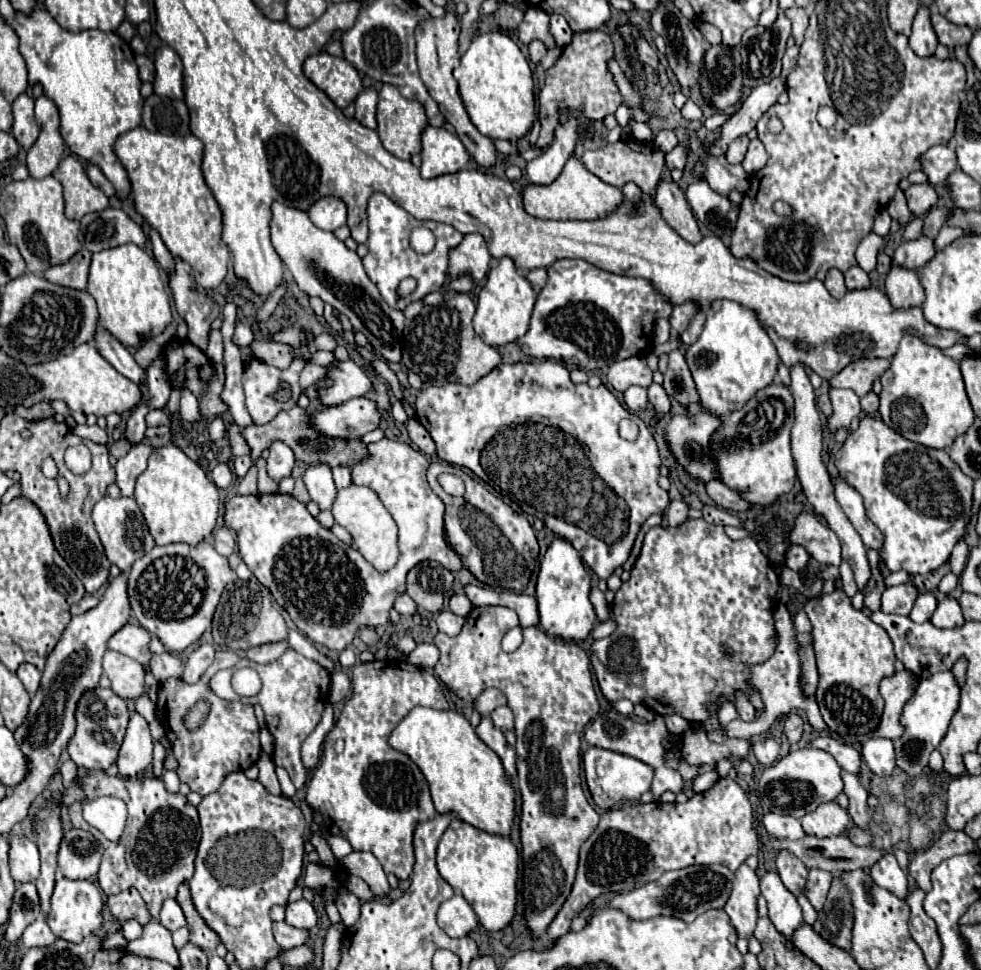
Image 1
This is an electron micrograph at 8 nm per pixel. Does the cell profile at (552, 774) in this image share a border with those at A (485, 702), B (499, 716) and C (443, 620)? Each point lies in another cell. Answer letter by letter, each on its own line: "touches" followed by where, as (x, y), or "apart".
A: touches (490, 688)
B: touches (513, 715)
C: touches (456, 634)

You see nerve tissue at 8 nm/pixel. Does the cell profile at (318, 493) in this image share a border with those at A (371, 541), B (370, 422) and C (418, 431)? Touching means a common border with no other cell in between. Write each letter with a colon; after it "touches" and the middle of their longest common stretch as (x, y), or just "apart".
A: touches (335, 499)
B: apart
C: apart

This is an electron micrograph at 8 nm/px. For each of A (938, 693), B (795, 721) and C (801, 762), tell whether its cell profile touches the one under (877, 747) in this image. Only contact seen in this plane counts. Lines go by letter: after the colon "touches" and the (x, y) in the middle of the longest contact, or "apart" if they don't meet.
A: touches (894, 755)
B: apart
C: apart

